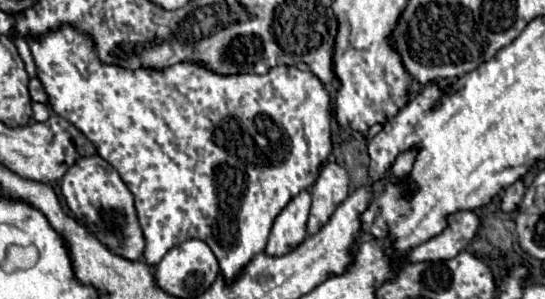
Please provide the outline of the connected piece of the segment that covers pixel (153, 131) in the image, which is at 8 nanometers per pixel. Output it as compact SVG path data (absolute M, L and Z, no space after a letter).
M62 25L54 31L48 31L38 37L26 37L32 59L36 63L38 79L44 85L44 91L48 93L48 103L52 111L60 117L64 117L68 123L72 123L76 129L80 129L90 143L94 143L98 155L106 159L122 177L126 187L134 195L134 207L138 213L138 223L144 233L144 261L150 267L156 267L162 257L176 245L180 245L186 239L200 239L204 241L212 253L218 259L220 265L220 277L226 283L232 283L244 267L252 261L254 255L262 253L272 229L272 223L276 215L286 207L286 203L296 197L302 189L308 189L314 185L320 167L324 165L326 157L332 151L332 141L330 141L330 125L332 125L332 113L330 113L330 93L322 85L322 81L310 73L310 71L300 71L294 65L278 65L276 69L270 69L264 75L256 73L246 73L246 75L232 75L232 77L220 77L220 73L212 73L206 65L192 63L192 61L180 61L176 65L164 67L164 69L120 69L118 65L104 65L98 59L96 47L92 37L76 29L74 25Z

